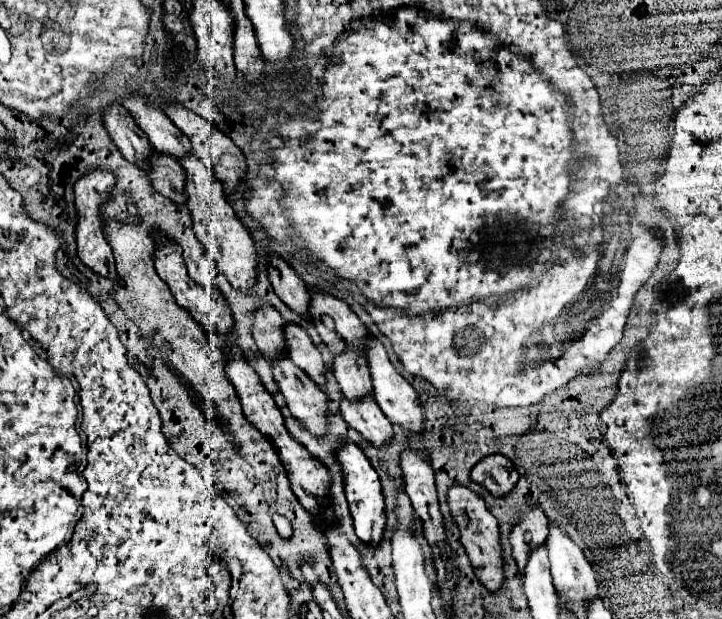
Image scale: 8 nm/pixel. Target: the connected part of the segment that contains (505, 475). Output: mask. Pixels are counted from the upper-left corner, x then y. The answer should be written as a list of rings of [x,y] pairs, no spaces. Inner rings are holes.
[[[501,454],[485,456],[471,472],[471,480],[487,488],[495,498],[507,496],[519,482],[513,462]]]

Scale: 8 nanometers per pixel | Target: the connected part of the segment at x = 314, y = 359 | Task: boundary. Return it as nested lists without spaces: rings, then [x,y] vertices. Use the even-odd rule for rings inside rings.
[[[289,324],[289,326],[285,326],[285,338],[287,338],[287,348],[289,348],[291,360],[299,368],[303,368],[303,372],[307,372],[307,376],[311,376],[311,380],[315,380],[315,384],[325,386],[327,384],[327,380],[325,380],[327,366],[317,350],[317,346],[307,336],[305,328]]]

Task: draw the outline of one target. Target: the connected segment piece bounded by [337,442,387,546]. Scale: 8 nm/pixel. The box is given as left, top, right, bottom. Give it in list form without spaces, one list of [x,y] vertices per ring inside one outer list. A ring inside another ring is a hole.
[[[347,442],[343,444],[343,448],[337,452],[337,460],[343,468],[343,476],[345,476],[345,492],[347,492],[347,500],[349,500],[349,508],[351,508],[351,516],[355,522],[355,534],[359,536],[359,540],[363,544],[369,546],[379,546],[383,540],[383,532],[385,532],[385,498],[381,492],[381,484],[379,484],[379,476],[373,470],[373,466],[369,464],[369,460],[365,458],[363,450],[359,450],[359,446]]]

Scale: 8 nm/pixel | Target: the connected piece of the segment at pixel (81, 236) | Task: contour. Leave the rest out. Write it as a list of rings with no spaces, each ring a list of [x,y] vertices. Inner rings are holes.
[[[99,168],[91,170],[87,176],[83,176],[75,184],[75,204],[77,204],[77,210],[79,210],[79,224],[77,224],[77,232],[75,232],[77,256],[95,274],[111,278],[111,280],[117,278],[117,272],[115,272],[111,248],[109,248],[109,244],[107,244],[107,240],[103,236],[103,230],[101,230],[103,228],[103,220],[99,216],[99,204],[103,204],[103,200],[109,196],[113,184],[115,184],[115,176],[111,172],[107,172],[107,170],[99,170]]]

